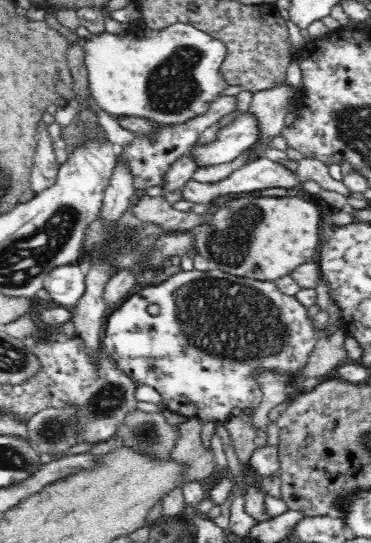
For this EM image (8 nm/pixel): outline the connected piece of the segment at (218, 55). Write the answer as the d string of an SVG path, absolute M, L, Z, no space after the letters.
M176 21L172 24L167 24L164 28L159 28L158 30L151 29L151 27L146 27L144 22L138 25L129 27L129 30L124 34L117 35L114 33L98 33L91 34L88 40L82 41L84 50L84 63L86 66L86 71L88 72L88 87L87 91L91 95L91 99L95 101L95 105L103 111L107 111L111 116L118 118L120 116L137 116L144 117L153 123L167 126L179 126L190 123L195 117L201 117L209 111L211 103L223 93L223 89L227 88L228 83L223 74L221 74L221 67L225 57L227 57L227 44L221 39L207 34L206 31L201 30L201 28L193 26L191 23L185 23L181 21Z

